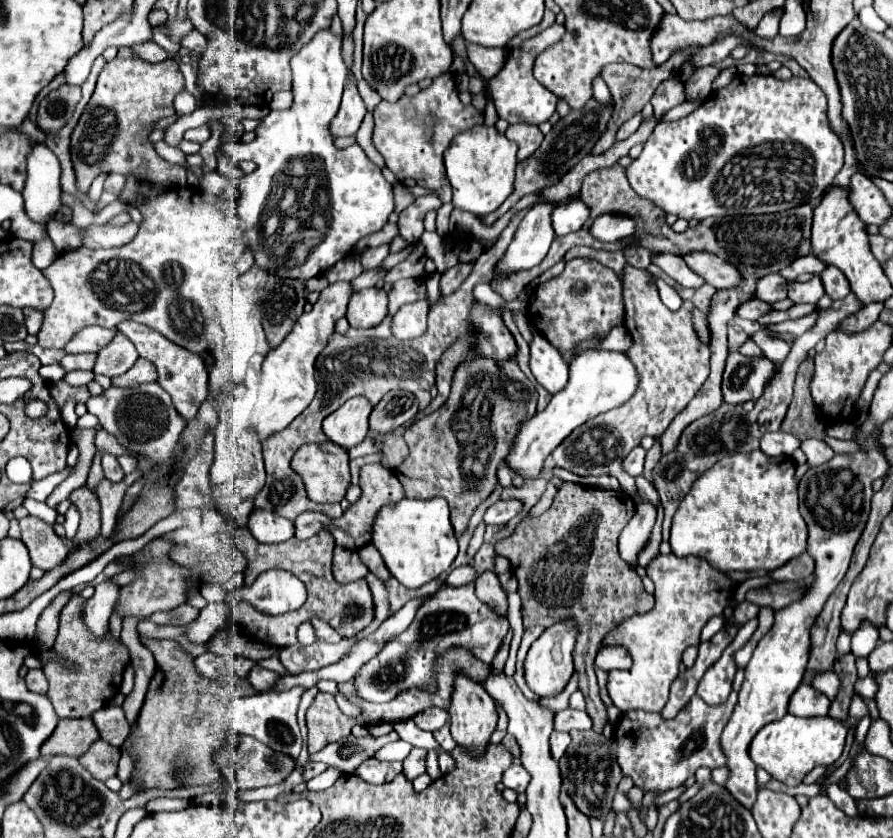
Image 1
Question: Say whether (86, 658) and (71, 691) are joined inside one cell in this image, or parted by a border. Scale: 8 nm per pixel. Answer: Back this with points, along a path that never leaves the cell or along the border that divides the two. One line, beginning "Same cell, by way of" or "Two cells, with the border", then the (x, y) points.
Same cell, by way of (87, 677)

